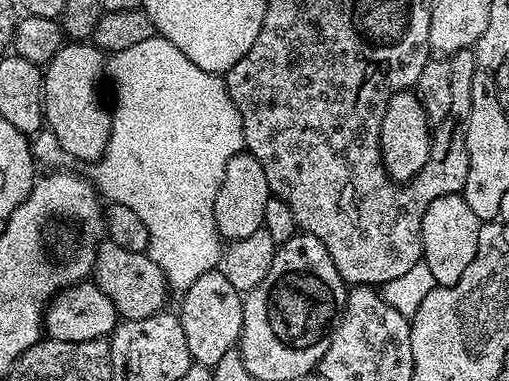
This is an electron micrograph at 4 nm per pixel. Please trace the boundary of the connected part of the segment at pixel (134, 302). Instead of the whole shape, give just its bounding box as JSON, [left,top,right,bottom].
[91,241,171,320]

